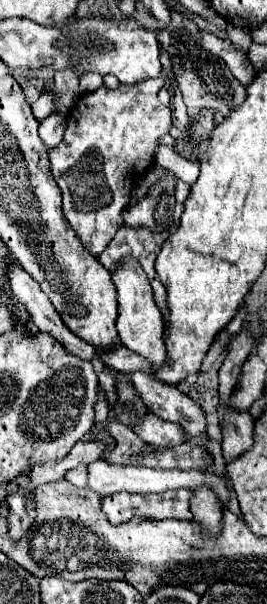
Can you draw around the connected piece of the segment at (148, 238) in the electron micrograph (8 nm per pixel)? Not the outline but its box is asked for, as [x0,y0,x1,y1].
[99,226,167,316]

